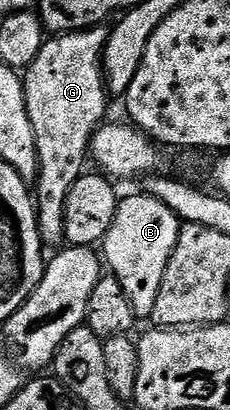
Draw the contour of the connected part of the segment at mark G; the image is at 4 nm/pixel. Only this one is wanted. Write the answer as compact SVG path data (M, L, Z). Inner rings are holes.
M102 27L51 36L43 40L42 49L36 55L36 59L32 59L32 63L24 70L26 110L32 123L32 135L36 135L38 152L38 180L33 186L32 196L38 210L38 230L42 236L43 246L46 247L58 247L63 244L64 203L68 203L68 191L72 191L72 183L76 183L76 179L80 179L87 168L94 135L107 120L108 90L106 76L102 73L102 53L106 50L107 36L107 30Z

